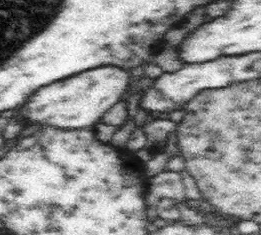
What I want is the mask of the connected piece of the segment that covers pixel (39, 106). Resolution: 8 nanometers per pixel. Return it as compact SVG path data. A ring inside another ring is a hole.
M110 64L104 67L97 67L96 69L89 69L83 73L74 75L72 78L64 79L64 82L53 83L52 86L45 87L43 90L36 94L27 105L21 107L21 112L17 119L21 119L24 124L41 124L52 125L53 127L60 127L61 129L83 129L94 126L95 123L99 123L102 114L111 109L115 103L122 99L122 96L129 89L129 77L131 77L131 70L127 68L121 68L115 64Z

